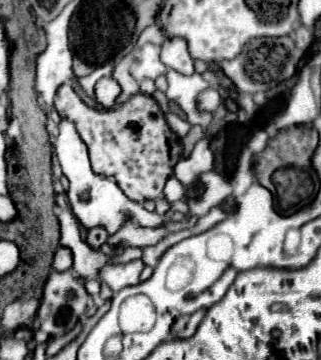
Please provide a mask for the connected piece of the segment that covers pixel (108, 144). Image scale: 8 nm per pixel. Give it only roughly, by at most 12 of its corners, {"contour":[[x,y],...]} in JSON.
{"contour":[[59,87],[95,173],[133,201],[157,199],[181,143],[153,97],[115,109]]}

